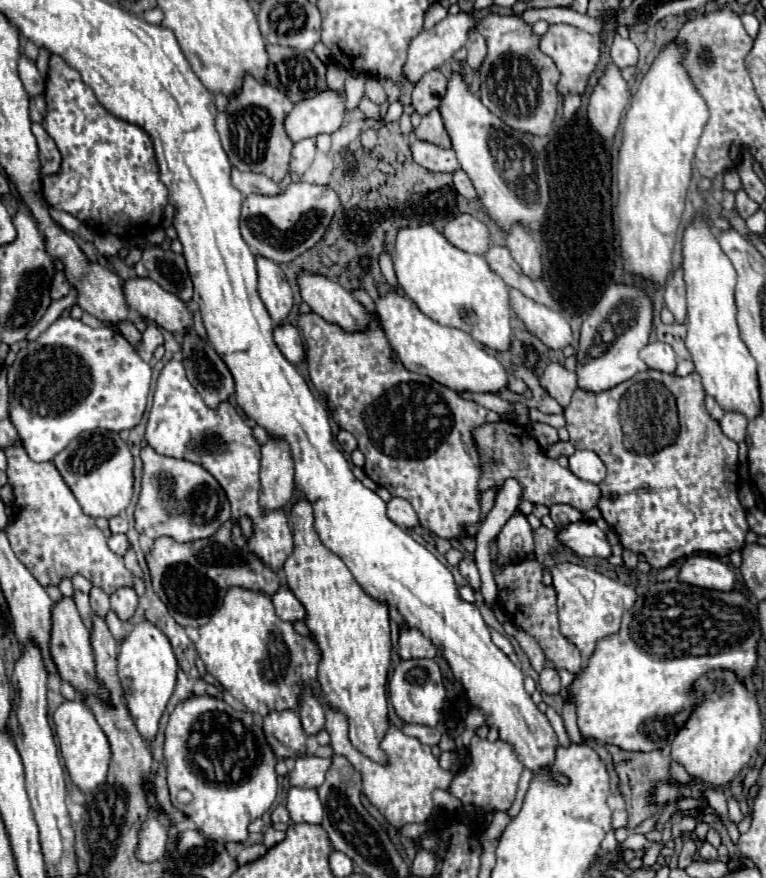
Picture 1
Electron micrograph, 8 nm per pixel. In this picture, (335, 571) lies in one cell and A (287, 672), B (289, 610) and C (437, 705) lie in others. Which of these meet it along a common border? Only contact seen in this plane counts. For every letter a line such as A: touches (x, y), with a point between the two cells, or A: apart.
A: touches (318, 663)
B: touches (298, 600)
C: touches (387, 690)

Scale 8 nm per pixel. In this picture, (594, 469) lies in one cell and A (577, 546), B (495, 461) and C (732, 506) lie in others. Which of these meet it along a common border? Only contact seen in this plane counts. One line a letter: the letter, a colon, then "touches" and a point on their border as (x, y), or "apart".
A: apart
B: touches (580, 477)
C: touches (598, 457)

